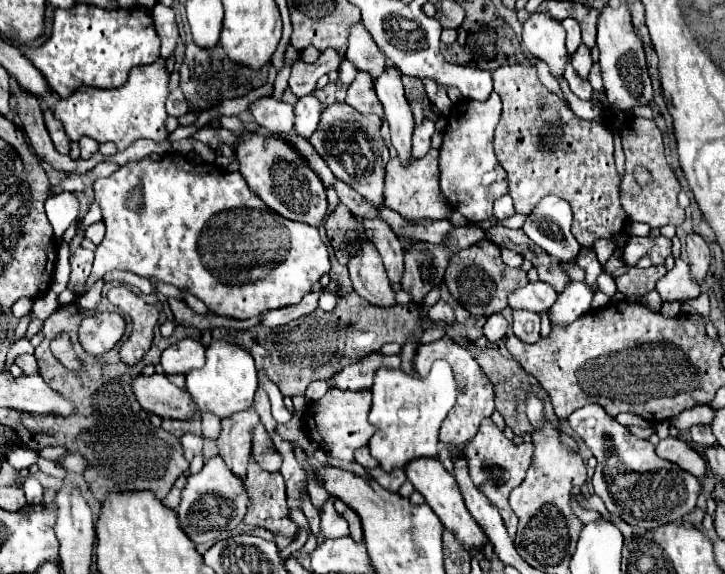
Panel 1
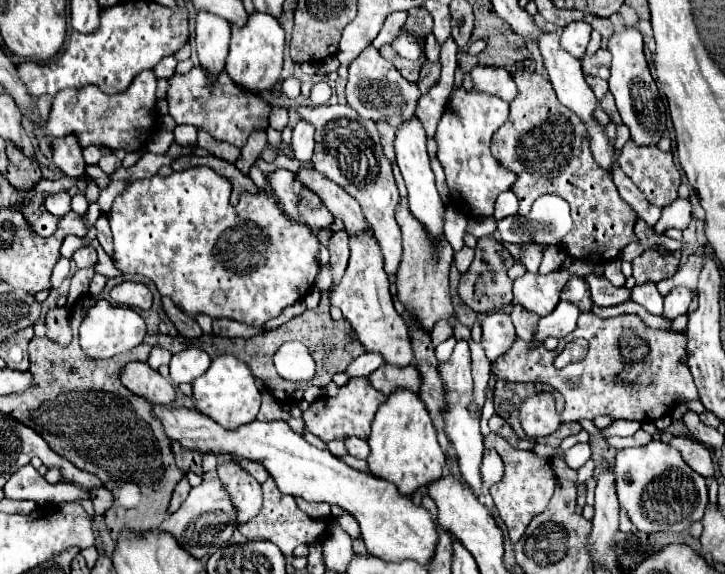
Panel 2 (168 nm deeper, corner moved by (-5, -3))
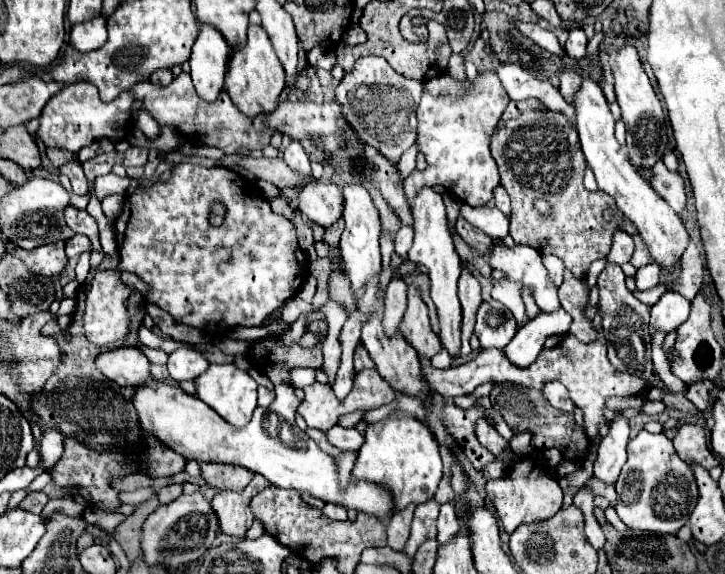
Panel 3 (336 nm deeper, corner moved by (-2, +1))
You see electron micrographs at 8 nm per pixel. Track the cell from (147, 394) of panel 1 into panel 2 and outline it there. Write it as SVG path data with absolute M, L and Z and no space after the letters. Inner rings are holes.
M131 362L121 372L121 382L133 394L147 398L157 406L171 406L175 402L175 386L145 362Z

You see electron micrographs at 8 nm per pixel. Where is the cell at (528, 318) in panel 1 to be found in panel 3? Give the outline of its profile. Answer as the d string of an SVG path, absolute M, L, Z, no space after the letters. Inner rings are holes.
M502 278L498 282L494 282L492 288L492 298L502 302L506 308L510 308L510 312L514 314L516 322L520 324L524 320L524 302L522 302L522 288L520 282L512 282L510 278Z

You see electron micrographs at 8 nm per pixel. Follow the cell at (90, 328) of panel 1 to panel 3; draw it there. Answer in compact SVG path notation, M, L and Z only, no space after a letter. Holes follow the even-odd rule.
M178 164L172 168L168 182L156 182L148 190L136 190L130 194L122 208L124 226L116 226L116 242L120 238L120 262L113 271L97 271L92 281L86 314L84 334L90 342L104 346L122 340L128 334L126 298L131 289L121 281L123 271L138 274L148 286L148 300L166 310L176 322L184 322L198 330L216 332L216 328L234 326L260 326L264 318L288 298L296 296L302 282L308 278L308 258L300 250L294 226L272 212L266 198L250 194L250 188L242 186L240 176L228 168L202 168L192 164ZM210 202L222 202L228 208L222 226L210 226Z

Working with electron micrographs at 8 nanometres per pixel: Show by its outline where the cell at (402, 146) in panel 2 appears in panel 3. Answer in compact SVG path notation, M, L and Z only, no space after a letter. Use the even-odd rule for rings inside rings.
M428 186L422 188L422 192L414 200L414 244L408 250L408 258L420 266L426 266L428 276L430 276L430 294L432 300L438 308L438 318L440 318L440 342L448 350L452 358L460 354L460 322L462 322L462 306L456 294L456 282L460 276L460 256L454 250L452 236L448 232L446 224L446 210L440 194L432 192Z

